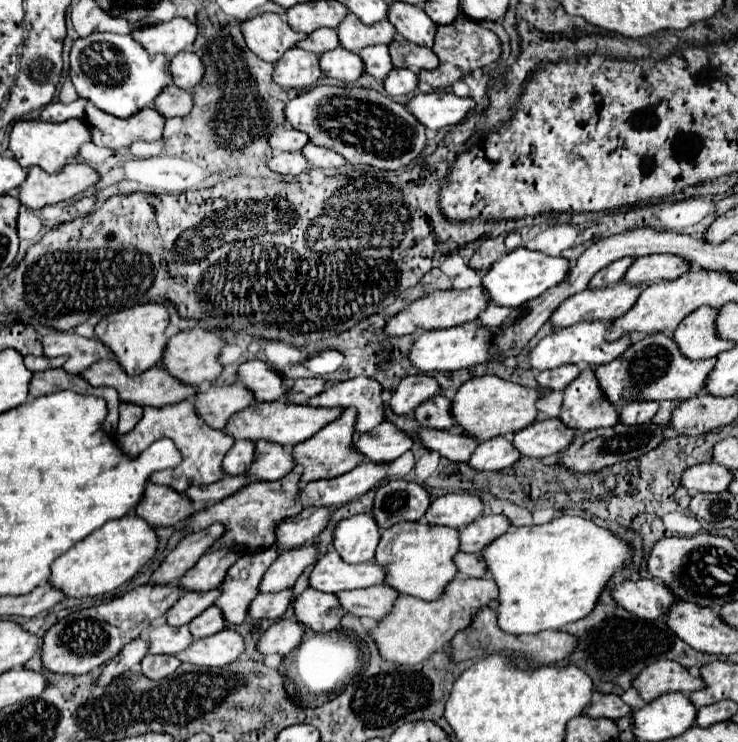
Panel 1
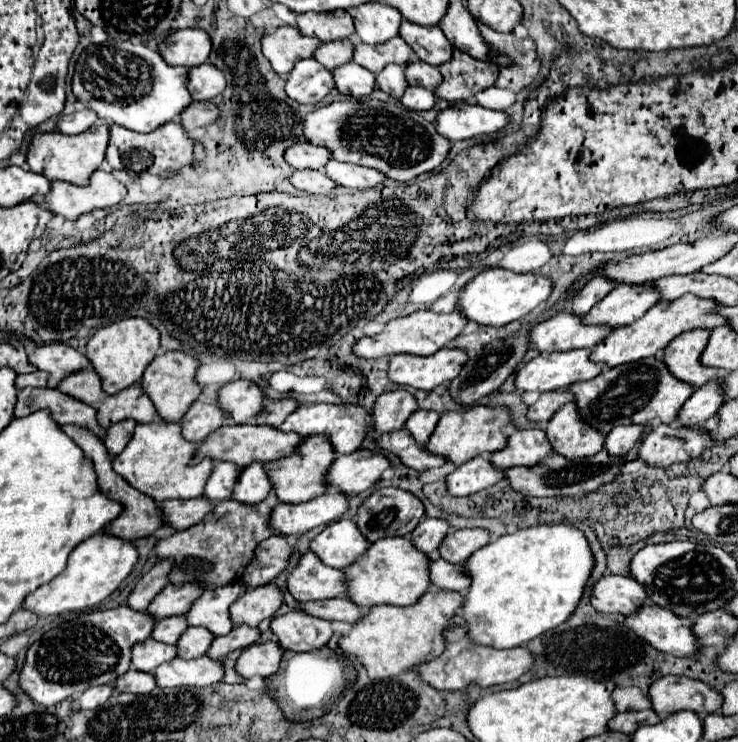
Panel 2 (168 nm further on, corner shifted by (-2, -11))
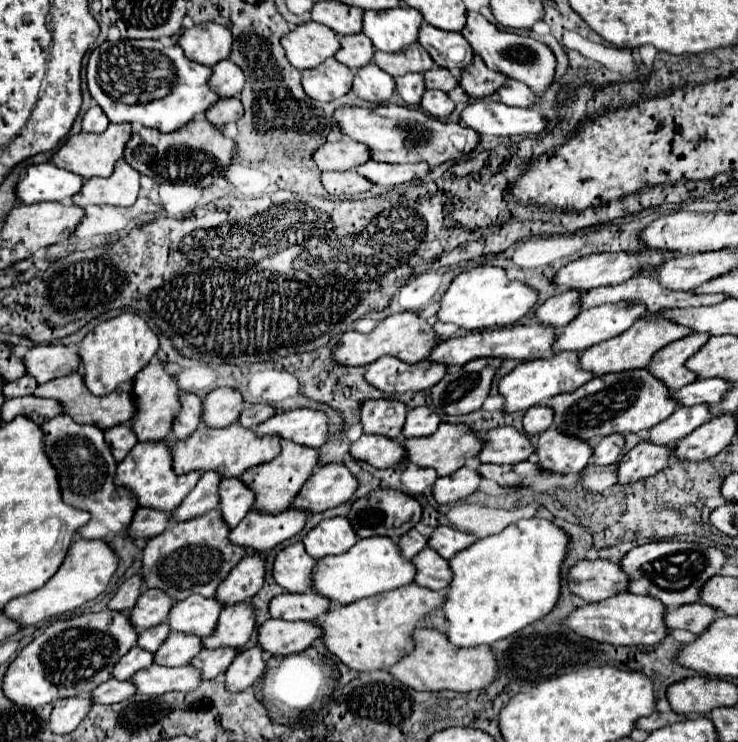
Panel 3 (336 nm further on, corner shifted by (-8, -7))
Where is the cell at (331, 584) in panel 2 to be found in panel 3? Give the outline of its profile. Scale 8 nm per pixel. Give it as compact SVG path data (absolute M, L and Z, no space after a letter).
M292 543L276 553L272 565L274 581L292 593L312 591L308 587L308 571L312 571L312 563L316 563L306 551L302 543Z

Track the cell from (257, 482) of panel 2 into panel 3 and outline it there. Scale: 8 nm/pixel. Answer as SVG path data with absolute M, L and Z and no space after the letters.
M222 479L218 487L218 497L218 509L230 529L236 527L240 519L244 519L244 515L252 509L252 495L250 491L244 491L244 487L240 487L240 479Z

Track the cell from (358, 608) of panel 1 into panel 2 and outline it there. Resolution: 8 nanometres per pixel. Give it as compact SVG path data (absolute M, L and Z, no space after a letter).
M334 597L334 599L326 599L326 601L314 601L314 603L304 603L302 609L314 617L320 619L338 619L338 621L346 621L346 623L358 623L366 611L360 609L358 605L352 603L352 599L348 597Z

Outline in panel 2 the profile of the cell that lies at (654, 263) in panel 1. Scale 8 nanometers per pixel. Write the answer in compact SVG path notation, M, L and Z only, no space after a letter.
M648 281L640 285L622 283L616 285L600 303L596 303L596 307L584 315L584 321L616 329L640 319L658 301L660 293Z

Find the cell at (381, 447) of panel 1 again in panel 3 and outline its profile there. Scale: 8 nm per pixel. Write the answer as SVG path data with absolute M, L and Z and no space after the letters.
M328 465L314 471L296 499L290 503L290 509L306 511L310 515L338 507L346 503L356 491L356 477L346 465Z

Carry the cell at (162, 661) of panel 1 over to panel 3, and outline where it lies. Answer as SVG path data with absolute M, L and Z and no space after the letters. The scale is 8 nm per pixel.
M110 679L108 683L102 683L100 687L96 687L96 689L90 693L90 699L92 699L94 705L96 705L96 703L112 705L112 703L120 703L120 701L132 697L132 695L134 695L132 683Z

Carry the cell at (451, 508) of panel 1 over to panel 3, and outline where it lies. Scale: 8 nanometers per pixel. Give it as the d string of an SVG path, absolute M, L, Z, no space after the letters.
M412 529L412 531L404 533L404 535L396 541L396 545L398 545L400 555L402 555L404 559L412 559L418 551L422 551L422 549L426 547L426 537L420 535L416 529Z

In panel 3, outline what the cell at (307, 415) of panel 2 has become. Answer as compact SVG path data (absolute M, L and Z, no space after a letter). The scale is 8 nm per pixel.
M294 409L266 419L254 429L254 433L258 437L278 435L280 439L288 439L304 447L320 447L320 443L328 439L328 419L322 411Z

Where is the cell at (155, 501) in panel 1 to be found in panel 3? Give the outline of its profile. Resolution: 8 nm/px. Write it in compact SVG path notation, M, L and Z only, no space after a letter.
M56 415L40 429L44 433L44 451L58 473L62 501L92 515L88 525L80 527L76 533L84 539L106 539L112 533L124 533L136 511L136 499L112 483L116 461L104 441L102 429L74 423L68 415Z

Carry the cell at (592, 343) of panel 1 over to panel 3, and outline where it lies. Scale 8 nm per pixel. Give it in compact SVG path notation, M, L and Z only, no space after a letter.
M564 351L564 355L552 355L548 359L524 361L498 381L498 393L504 397L502 411L518 413L518 411L528 411L528 407L534 407L534 405L544 405L550 397L574 391L580 385L588 383L592 377L594 377L592 373L580 369L578 353L574 351Z

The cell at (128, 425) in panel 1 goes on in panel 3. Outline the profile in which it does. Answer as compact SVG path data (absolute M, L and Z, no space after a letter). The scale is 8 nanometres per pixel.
M128 423L116 425L116 427L108 429L108 431L104 431L104 435L106 435L106 443L110 445L112 455L114 455L114 459L116 459L118 463L120 463L120 461L130 453L130 449L138 443L138 439L136 439L136 435L134 435L134 431L130 429Z

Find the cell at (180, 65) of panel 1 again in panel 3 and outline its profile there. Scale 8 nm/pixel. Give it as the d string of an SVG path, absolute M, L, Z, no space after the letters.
M220 61L218 65L212 67L212 89L220 95L220 97L236 97L240 95L246 77L244 71L232 63L232 61Z

